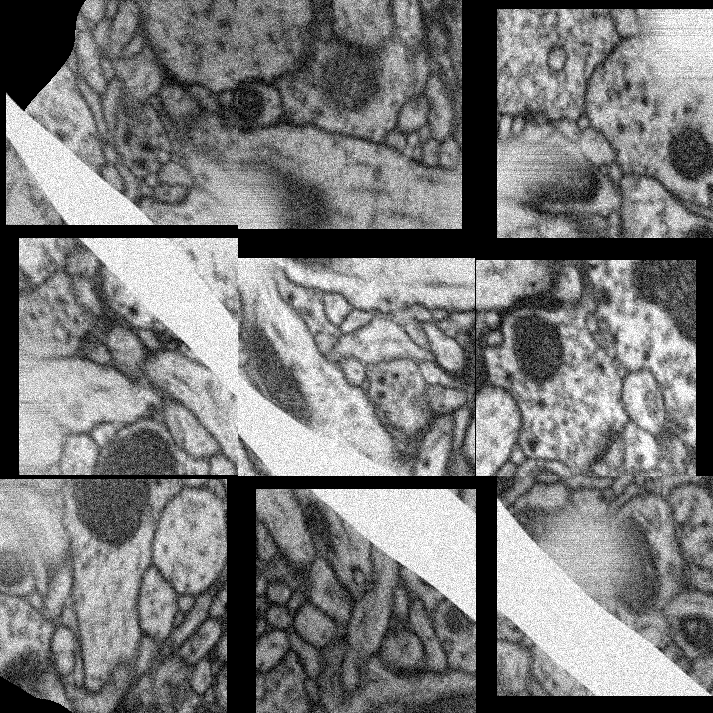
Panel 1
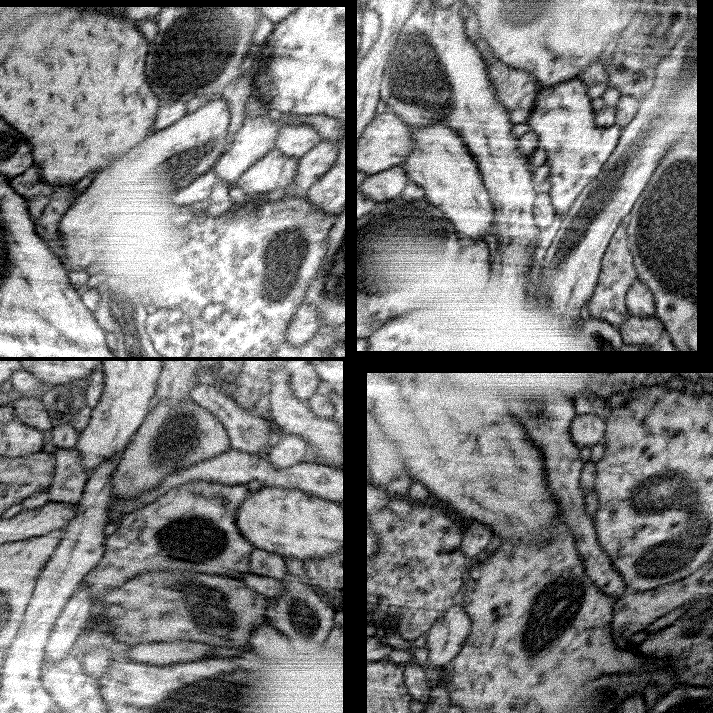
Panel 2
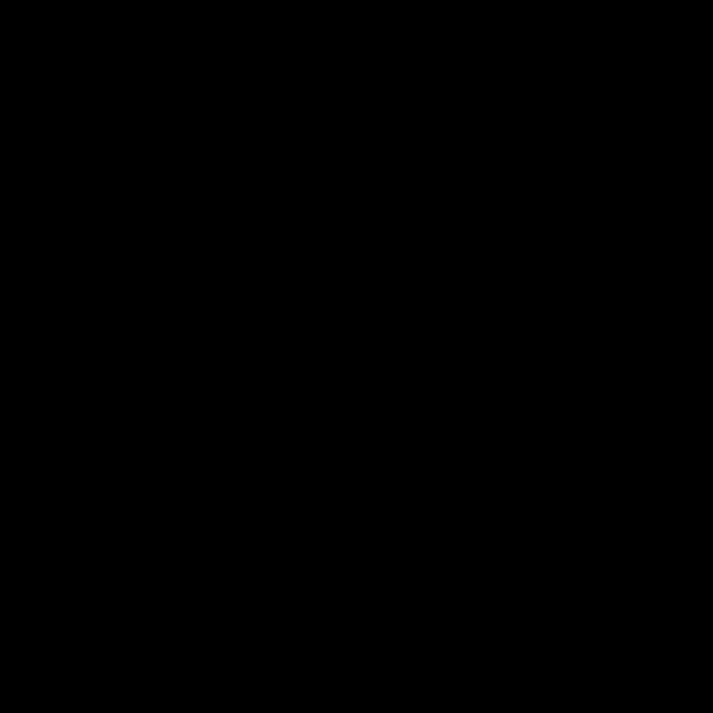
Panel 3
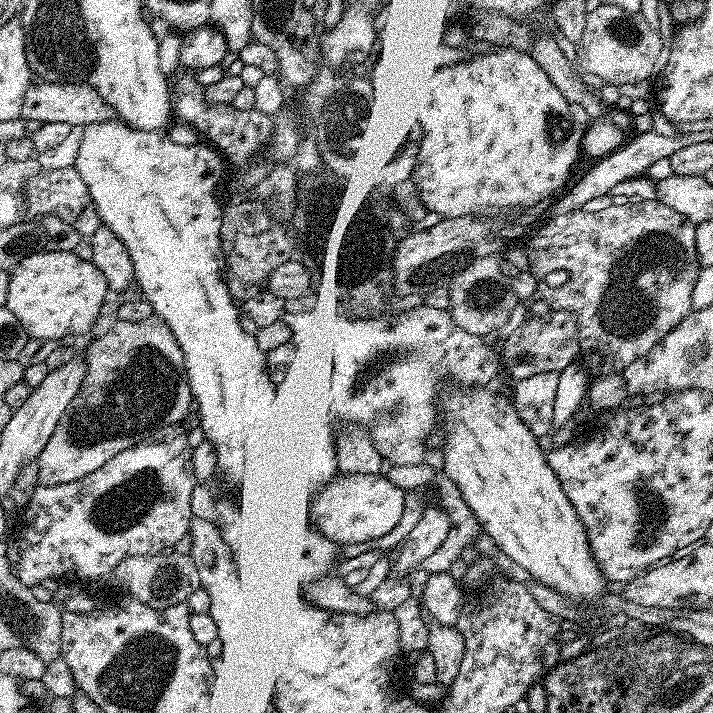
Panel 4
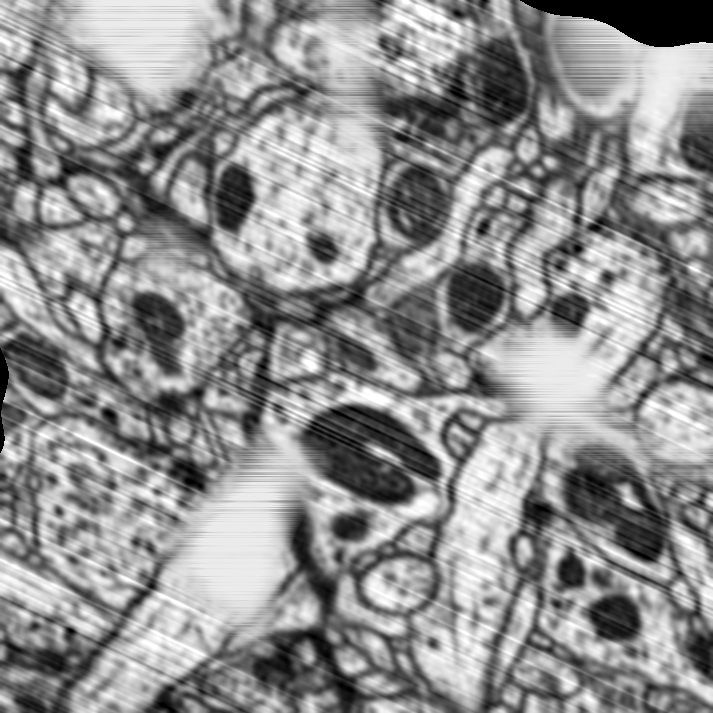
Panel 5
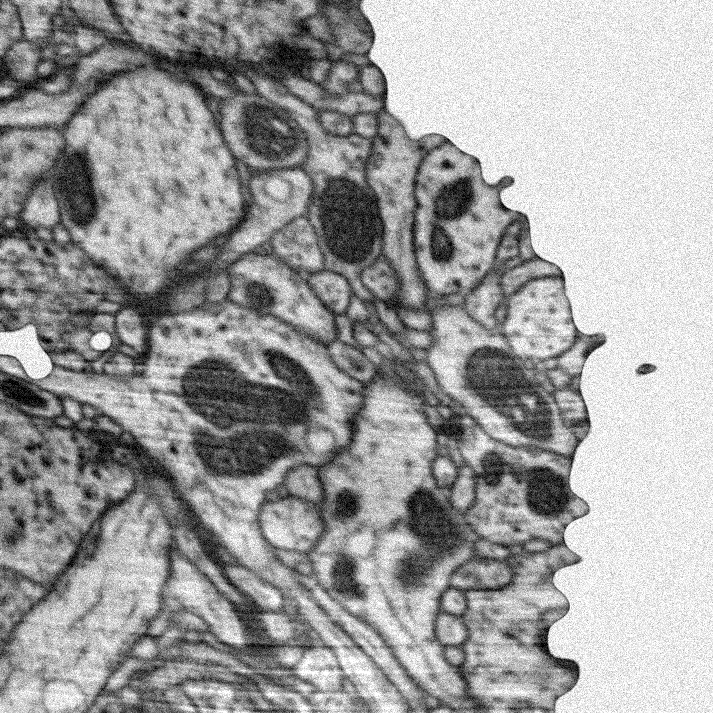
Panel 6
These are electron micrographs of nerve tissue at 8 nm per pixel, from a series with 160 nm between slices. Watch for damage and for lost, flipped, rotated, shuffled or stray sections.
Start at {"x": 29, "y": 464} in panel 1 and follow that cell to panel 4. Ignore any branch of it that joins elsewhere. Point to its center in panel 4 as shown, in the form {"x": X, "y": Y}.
{"x": 76, "y": 105}

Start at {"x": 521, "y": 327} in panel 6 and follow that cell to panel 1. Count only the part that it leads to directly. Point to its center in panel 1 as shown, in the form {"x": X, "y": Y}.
{"x": 191, "y": 543}

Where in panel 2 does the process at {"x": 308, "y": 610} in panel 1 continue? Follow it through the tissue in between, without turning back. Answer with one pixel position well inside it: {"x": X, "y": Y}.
{"x": 68, "y": 481}

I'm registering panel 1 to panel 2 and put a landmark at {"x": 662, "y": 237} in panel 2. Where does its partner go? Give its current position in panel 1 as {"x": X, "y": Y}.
{"x": 300, "y": 222}

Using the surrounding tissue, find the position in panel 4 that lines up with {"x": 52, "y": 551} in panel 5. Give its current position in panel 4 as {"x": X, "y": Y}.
{"x": 699, "y": 531}

